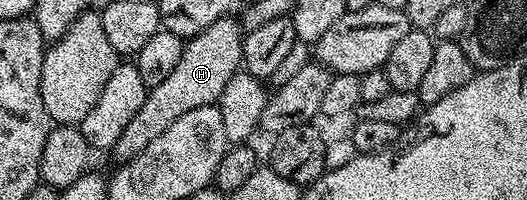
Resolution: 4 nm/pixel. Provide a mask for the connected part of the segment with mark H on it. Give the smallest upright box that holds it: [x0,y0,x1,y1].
[109,16,244,164]

